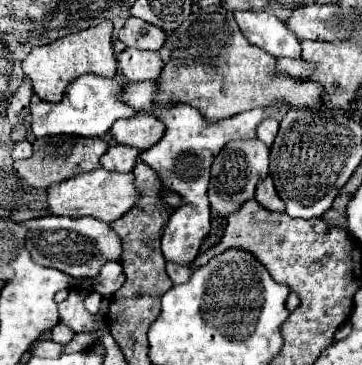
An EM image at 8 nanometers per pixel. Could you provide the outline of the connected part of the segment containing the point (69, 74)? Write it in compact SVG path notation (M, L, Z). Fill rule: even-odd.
M104 20L94 28L76 32L52 44L34 48L22 62L22 70L30 78L32 90L40 96L40 100L46 100L46 102L60 102L66 92L66 86L74 82L76 76L98 74L98 76L112 78L118 72L114 50L112 50L112 22Z

